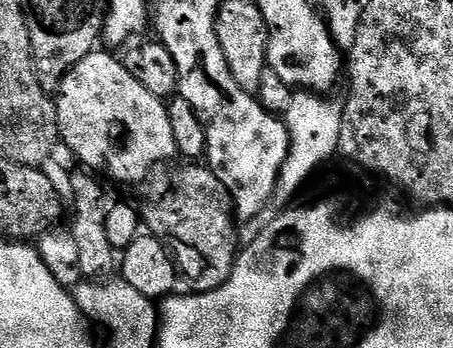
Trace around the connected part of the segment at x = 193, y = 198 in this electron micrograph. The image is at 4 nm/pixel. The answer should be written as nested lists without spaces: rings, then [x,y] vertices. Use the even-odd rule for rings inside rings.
[[[206,165],[187,166],[177,171],[171,178],[171,190],[157,204],[148,208],[143,214],[143,220],[147,222],[148,231],[155,233],[166,245],[177,237],[182,239],[184,246],[174,246],[172,255],[179,261],[179,272],[182,277],[195,274],[195,280],[191,281],[188,288],[192,293],[210,292],[225,285],[230,278],[232,266],[236,261],[241,244],[236,228],[233,226],[232,213],[225,211],[232,207],[232,196],[219,177]],[[209,256],[209,268],[203,270],[203,257]]]

